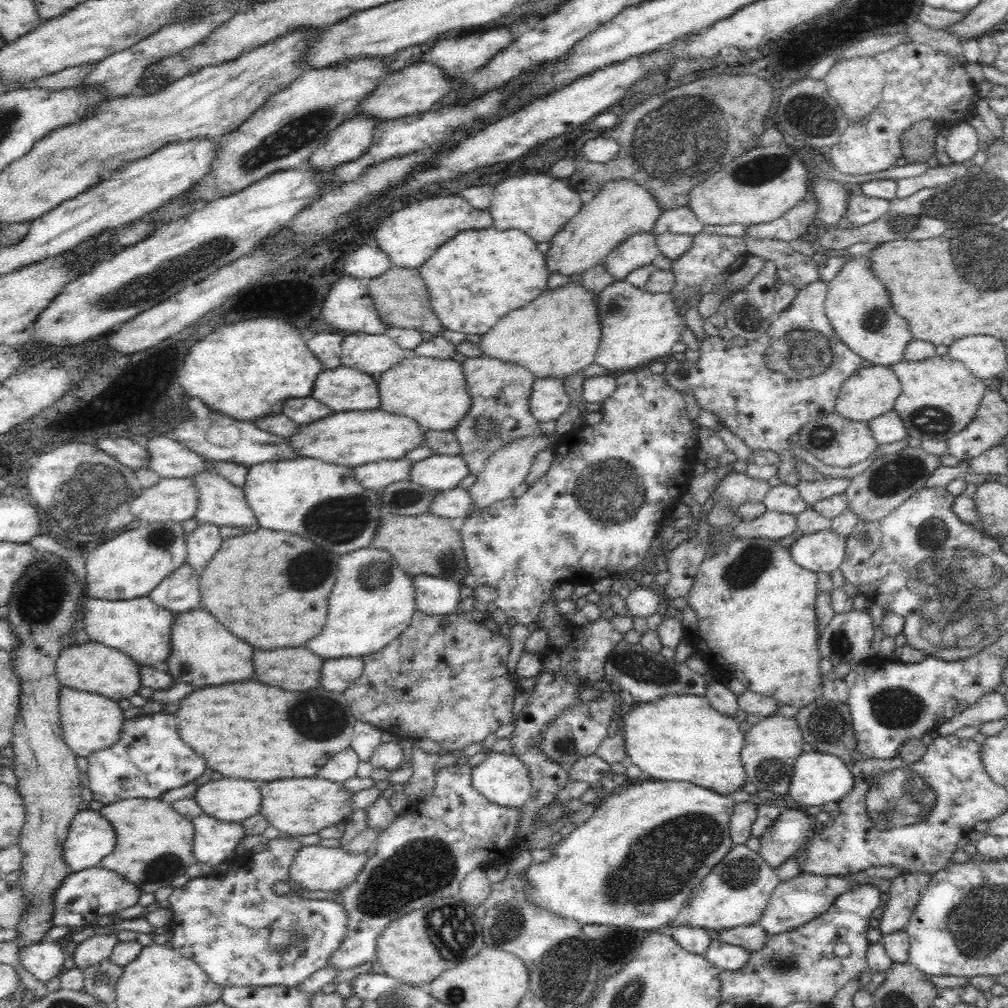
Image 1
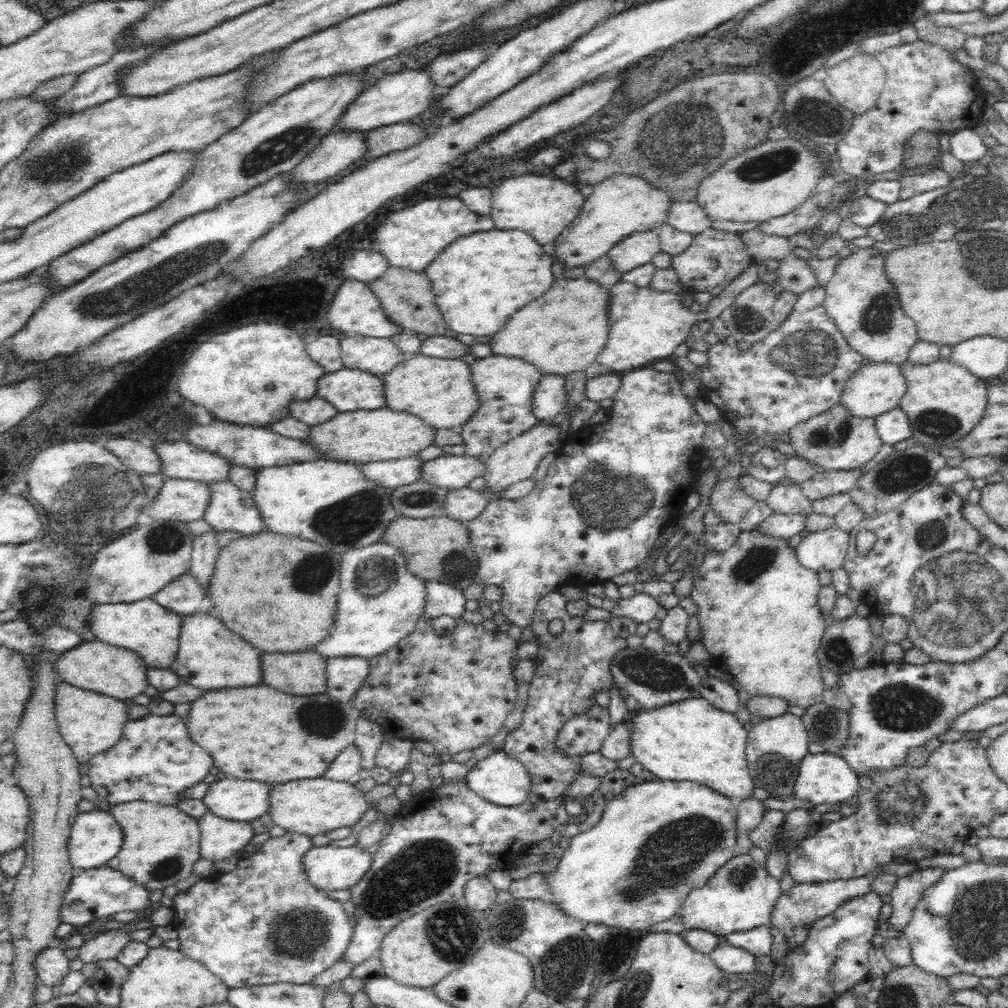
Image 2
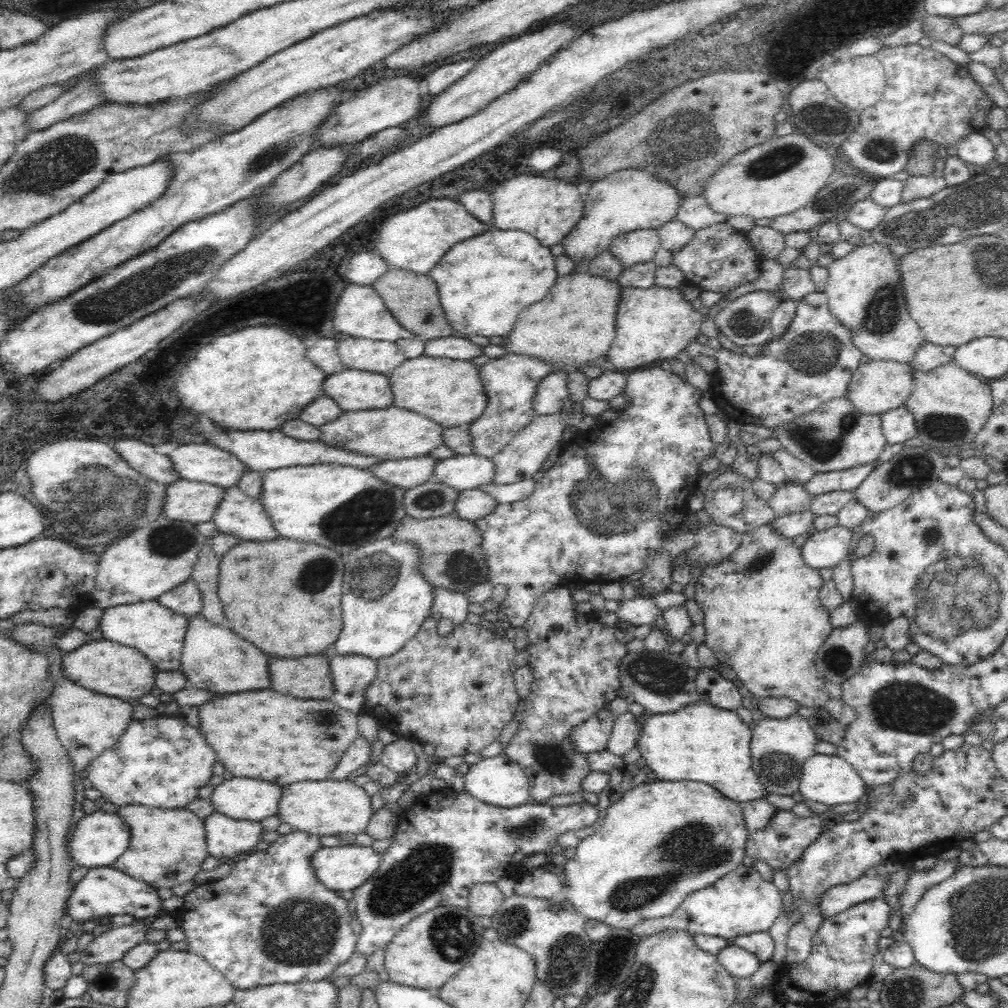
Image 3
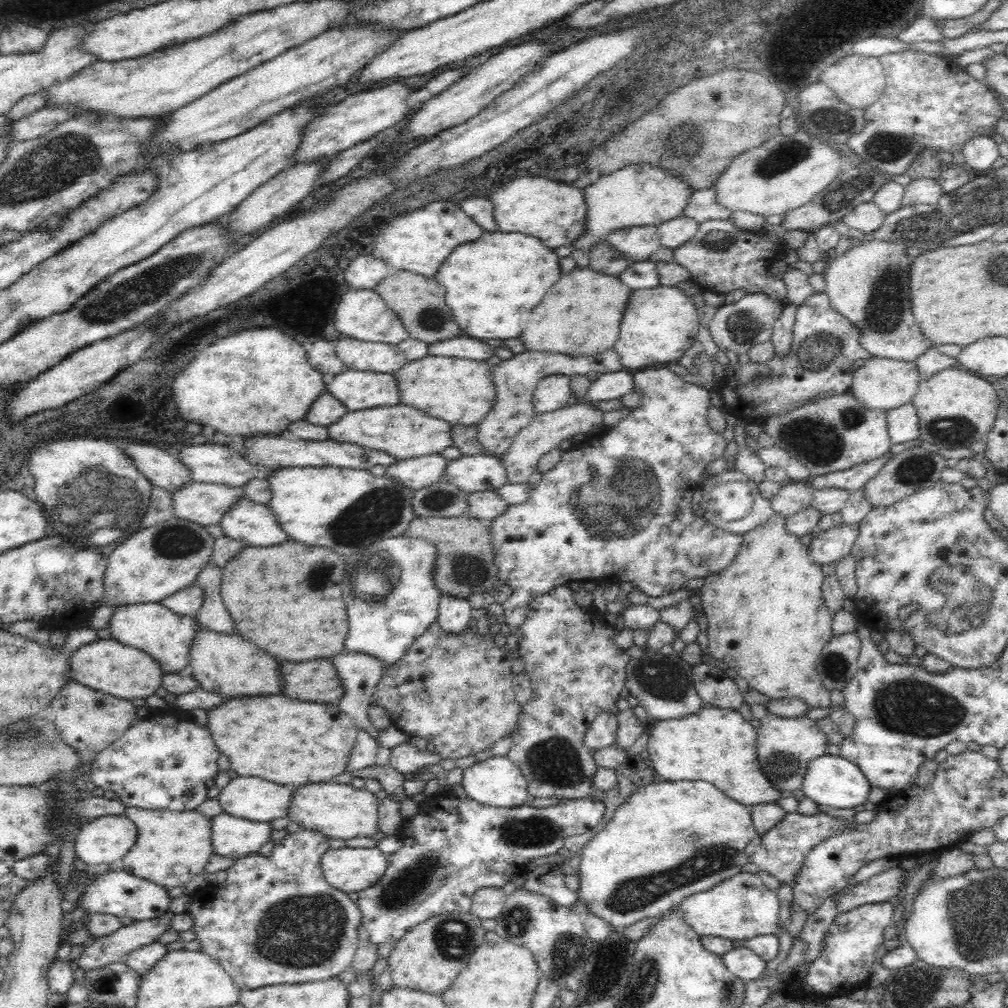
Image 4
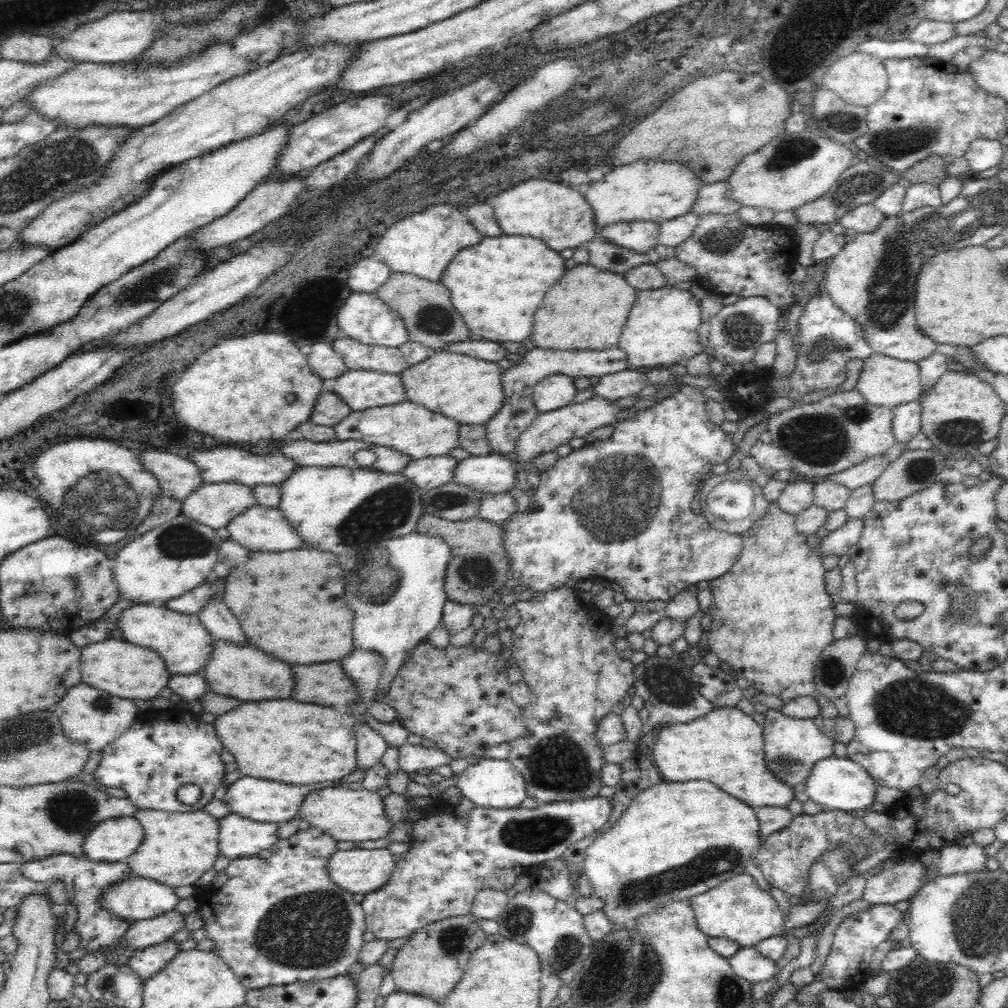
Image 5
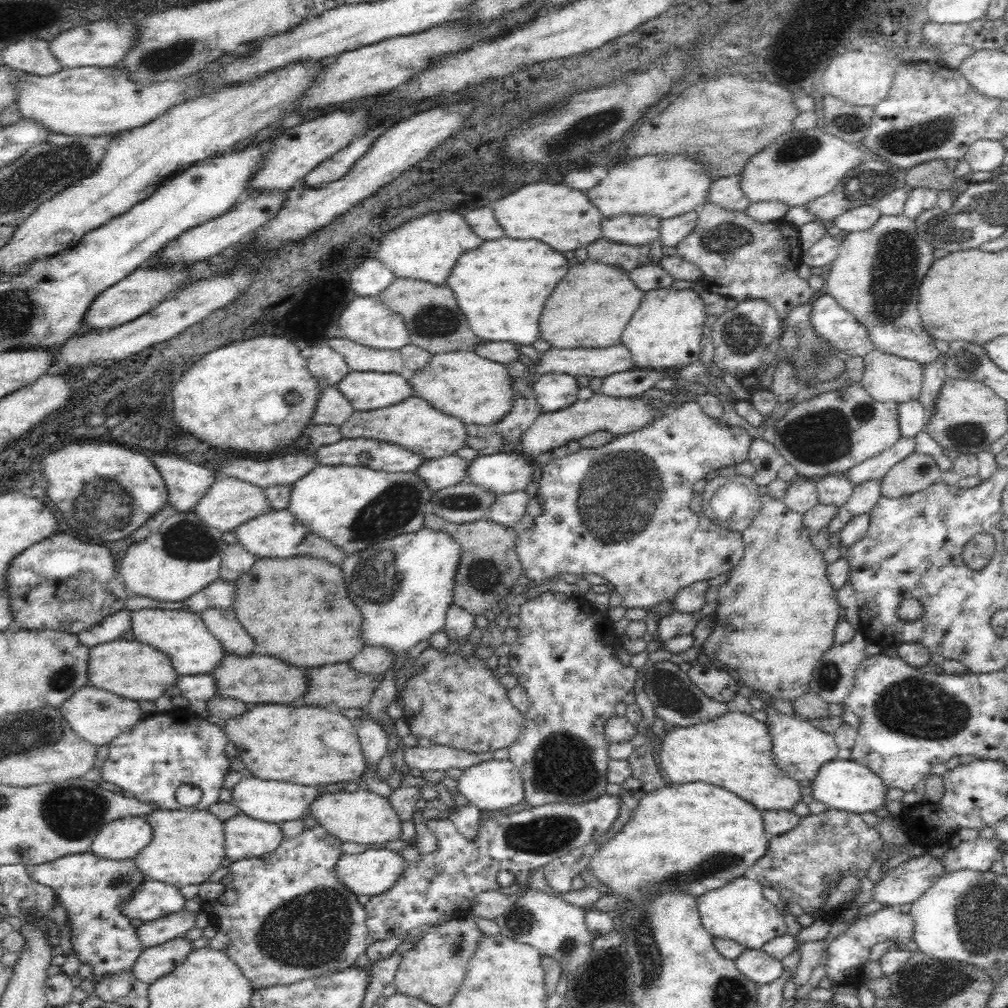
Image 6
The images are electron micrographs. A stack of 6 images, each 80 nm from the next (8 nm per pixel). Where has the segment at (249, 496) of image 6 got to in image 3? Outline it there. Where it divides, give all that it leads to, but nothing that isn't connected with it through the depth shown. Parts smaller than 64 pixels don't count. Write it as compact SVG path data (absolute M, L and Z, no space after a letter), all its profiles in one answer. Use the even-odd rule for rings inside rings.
M179 479L166 485L163 515L188 523L210 521L222 501L225 489L214 484Z

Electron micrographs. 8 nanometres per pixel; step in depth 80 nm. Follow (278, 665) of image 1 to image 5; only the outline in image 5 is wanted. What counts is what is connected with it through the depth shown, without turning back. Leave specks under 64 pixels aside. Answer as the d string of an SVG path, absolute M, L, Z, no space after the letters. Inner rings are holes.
M336 661L292 666L292 672L296 688L290 696L297 701L344 709L358 698L354 681Z

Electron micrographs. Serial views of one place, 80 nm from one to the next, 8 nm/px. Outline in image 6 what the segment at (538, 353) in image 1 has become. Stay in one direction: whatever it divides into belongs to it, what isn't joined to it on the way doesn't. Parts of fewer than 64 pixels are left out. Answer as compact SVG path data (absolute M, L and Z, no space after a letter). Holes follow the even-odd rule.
M589 258L581 263L576 262L569 267L564 278L546 300L540 316L540 338L557 349L606 348L619 345L624 327L632 318L644 294L645 291L632 283L628 273L618 267L594 262Z

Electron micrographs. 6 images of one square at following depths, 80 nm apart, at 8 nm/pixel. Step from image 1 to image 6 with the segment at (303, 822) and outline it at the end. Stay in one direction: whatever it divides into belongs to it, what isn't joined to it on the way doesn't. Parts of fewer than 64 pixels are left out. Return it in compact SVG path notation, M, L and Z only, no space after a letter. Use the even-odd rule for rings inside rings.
M365 785L354 792L320 792L308 804L308 816L314 818L318 825L324 827L328 834L342 842L358 842L358 844L382 844L400 838L400 824L392 805L386 797L368 791Z

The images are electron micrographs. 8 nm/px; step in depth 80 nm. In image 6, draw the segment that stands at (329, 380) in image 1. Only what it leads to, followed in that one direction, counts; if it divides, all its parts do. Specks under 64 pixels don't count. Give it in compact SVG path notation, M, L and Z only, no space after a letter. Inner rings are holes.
M349 371L335 386L354 411L384 408L412 396L406 375L389 372Z

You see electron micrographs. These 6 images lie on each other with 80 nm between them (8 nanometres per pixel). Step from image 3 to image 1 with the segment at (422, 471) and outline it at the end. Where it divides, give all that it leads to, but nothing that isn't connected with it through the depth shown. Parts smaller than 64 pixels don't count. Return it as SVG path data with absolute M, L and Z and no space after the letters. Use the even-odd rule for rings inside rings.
M408 459L379 460L352 467L352 473L363 488L378 492L392 482L408 480L412 464Z

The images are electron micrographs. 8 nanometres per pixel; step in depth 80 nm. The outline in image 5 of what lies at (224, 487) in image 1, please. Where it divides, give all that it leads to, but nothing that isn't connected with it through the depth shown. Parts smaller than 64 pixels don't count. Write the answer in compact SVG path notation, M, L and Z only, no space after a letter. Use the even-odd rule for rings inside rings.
M256 504L249 507L244 513L236 516L227 526L229 538L242 544L251 552L285 552L298 548L313 548L308 542L303 542L298 531L294 531L286 521L284 512L277 508L264 507Z

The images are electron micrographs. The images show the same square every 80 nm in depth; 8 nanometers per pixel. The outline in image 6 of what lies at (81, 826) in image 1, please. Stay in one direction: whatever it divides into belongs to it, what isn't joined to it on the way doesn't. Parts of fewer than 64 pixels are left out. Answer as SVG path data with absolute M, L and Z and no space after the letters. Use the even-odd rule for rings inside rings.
M142 815L125 816L110 820L96 832L90 852L110 860L132 859L151 838L152 829Z

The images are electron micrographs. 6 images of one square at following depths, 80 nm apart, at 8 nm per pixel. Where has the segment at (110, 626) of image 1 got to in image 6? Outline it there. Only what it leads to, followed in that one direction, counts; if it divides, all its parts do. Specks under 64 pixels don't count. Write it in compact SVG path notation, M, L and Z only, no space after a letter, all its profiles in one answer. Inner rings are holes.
M141 608L130 613L129 630L132 631L134 640L148 644L168 655L176 674L204 674L216 668L216 664L220 664L225 652L224 647L208 631L198 613L186 609L164 610L162 608Z

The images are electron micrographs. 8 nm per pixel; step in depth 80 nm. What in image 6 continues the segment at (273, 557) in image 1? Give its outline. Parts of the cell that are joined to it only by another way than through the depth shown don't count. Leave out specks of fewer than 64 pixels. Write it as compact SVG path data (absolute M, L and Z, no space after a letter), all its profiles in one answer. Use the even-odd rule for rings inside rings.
M298 556L291 558L257 558L238 578L232 580L236 592L232 592L232 609L243 630L252 639L260 654L270 654L294 666L324 666L334 662L348 662L364 648L360 639L362 616L348 596L347 584L340 564L325 559Z

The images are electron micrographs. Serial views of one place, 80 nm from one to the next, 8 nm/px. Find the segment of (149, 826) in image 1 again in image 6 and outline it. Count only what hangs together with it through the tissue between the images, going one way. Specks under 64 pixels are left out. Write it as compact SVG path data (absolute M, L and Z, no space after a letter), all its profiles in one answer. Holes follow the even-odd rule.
M156 809L142 815L152 829L152 838L144 848L133 856L136 867L148 879L157 880L175 887L186 884L202 884L224 858L224 829L222 821L207 810Z

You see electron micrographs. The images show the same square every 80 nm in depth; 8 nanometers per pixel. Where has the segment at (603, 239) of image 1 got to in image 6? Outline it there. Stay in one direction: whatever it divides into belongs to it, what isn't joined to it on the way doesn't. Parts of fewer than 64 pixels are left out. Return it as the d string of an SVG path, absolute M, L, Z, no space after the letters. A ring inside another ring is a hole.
M647 155L614 166L605 178L584 193L590 203L598 208L602 219L622 215L652 215L659 219L671 219L700 208L712 181L702 163L692 157Z

